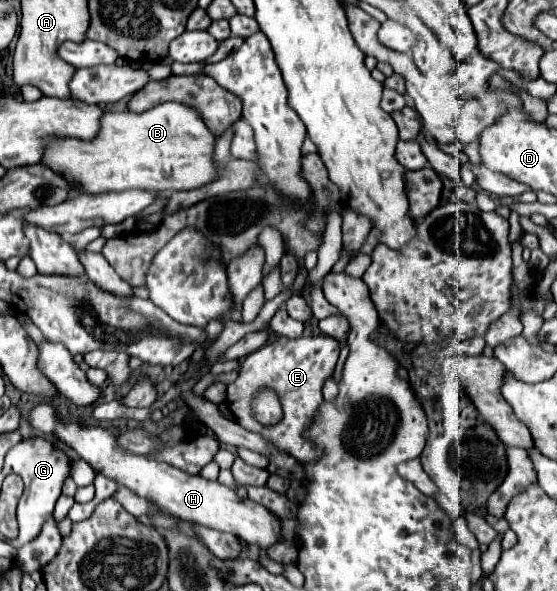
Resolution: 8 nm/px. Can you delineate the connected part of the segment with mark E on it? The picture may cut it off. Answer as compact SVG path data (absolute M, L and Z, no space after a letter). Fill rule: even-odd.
M278 337L276 341L260 347L260 351L254 351L244 359L244 363L240 365L238 379L228 385L226 405L232 411L240 427L262 435L270 445L274 445L282 453L292 455L296 461L310 463L318 459L318 451L314 451L314 447L310 447L310 443L302 439L302 431L306 429L306 423L310 423L318 405L324 401L322 383L326 377L332 375L336 361L338 361L338 341L336 339L330 339L330 337L280 339ZM264 385L272 387L278 393L282 411L284 411L284 417L272 427L262 427L260 423L256 423L250 411L250 401L252 401L254 391Z

